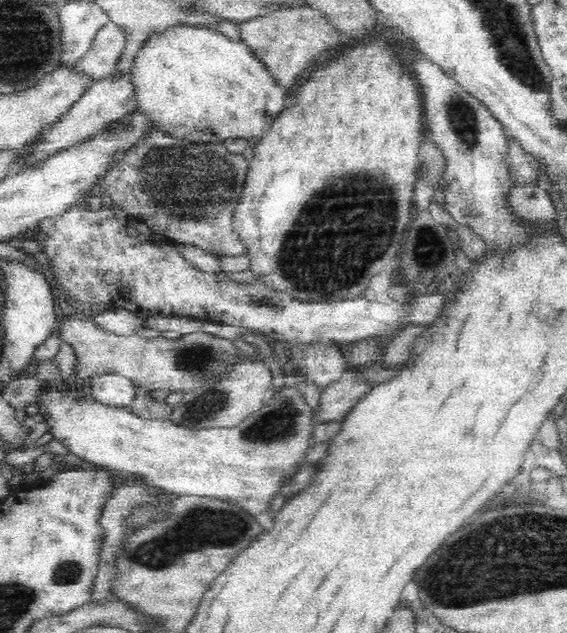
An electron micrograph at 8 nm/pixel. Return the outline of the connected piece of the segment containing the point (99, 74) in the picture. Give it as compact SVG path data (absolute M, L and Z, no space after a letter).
M109 21L97 30L91 48L71 69L75 73L85 75L89 79L89 84L111 77L123 55L123 48L125 33L115 23Z

